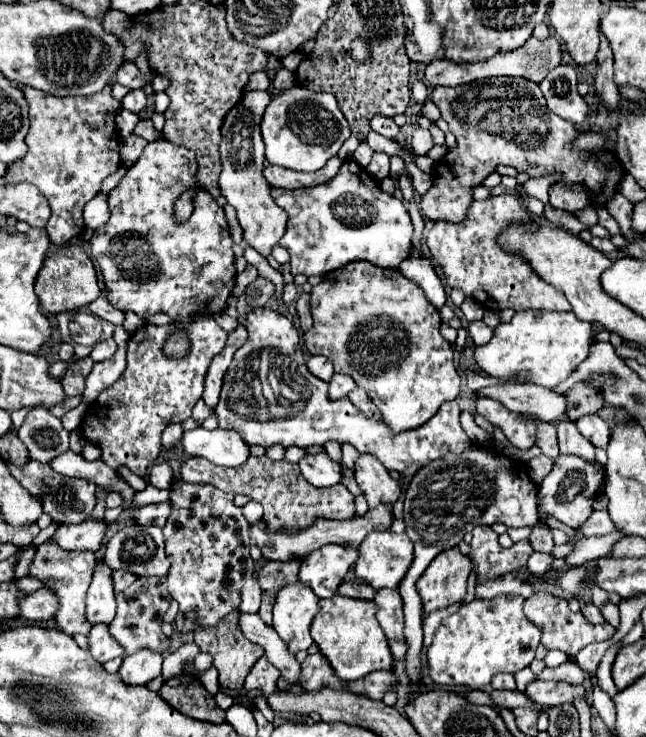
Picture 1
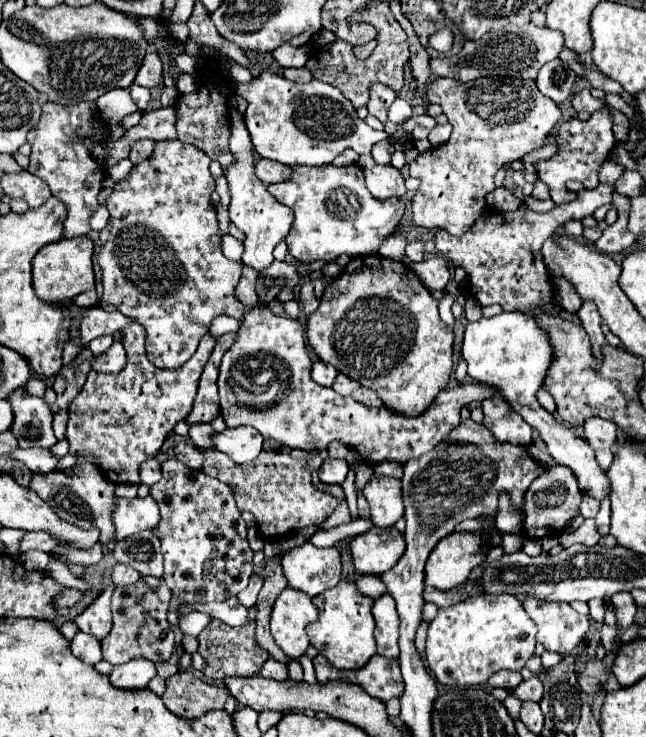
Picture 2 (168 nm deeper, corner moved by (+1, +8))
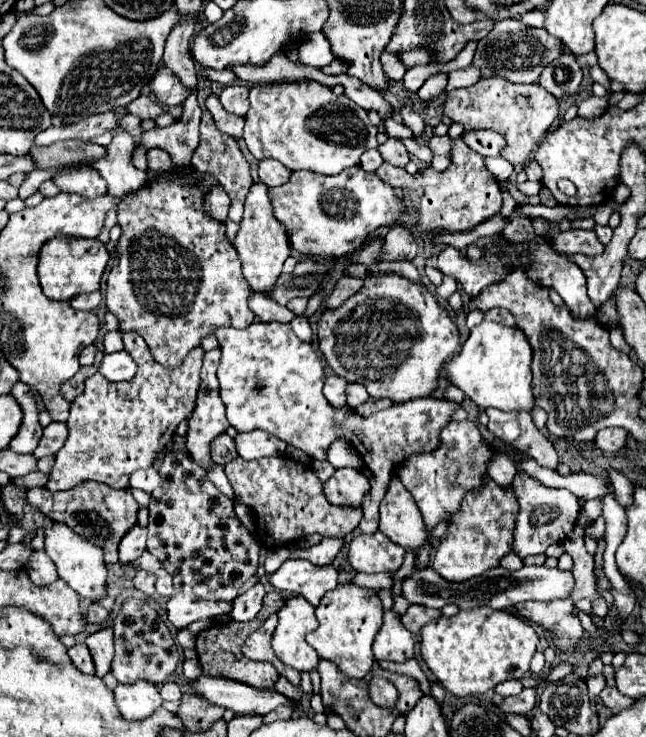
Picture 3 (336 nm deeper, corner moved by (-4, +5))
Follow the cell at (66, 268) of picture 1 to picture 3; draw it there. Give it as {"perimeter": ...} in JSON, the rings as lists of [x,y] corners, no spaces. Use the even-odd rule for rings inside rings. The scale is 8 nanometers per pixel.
{"perimeter":[[[54,237],[46,241],[38,255],[38,279],[42,291],[48,299],[68,301],[80,293],[92,293],[100,287],[102,273],[108,263],[108,251],[100,239],[80,239],[80,237]]]}

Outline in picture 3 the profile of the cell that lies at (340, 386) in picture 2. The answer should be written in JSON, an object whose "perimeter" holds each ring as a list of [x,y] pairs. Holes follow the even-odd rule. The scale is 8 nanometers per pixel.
{"perimeter":[[[350,383],[346,393],[348,393],[348,405],[352,409],[356,409],[358,405],[362,405],[362,403],[366,403],[370,399],[370,395],[364,389],[364,385],[358,385],[358,383]]]}

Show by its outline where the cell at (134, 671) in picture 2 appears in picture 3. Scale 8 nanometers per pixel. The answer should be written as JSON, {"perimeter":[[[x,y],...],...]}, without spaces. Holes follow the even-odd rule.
{"perimeter":[[[138,681],[136,685],[118,685],[114,689],[114,697],[118,713],[126,721],[146,719],[162,705],[158,689],[146,681]]]}

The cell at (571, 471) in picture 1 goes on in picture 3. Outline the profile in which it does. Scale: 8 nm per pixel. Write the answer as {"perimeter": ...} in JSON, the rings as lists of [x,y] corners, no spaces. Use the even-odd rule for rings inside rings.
{"perimeter":[[[516,471],[516,477],[512,481],[512,489],[516,489],[518,501],[520,501],[520,513],[516,519],[516,531],[514,531],[514,553],[520,559],[526,559],[528,555],[540,555],[546,553],[548,545],[562,543],[566,535],[576,527],[580,501],[574,493],[568,489],[552,489],[540,485],[540,481],[528,477],[524,471]]]}

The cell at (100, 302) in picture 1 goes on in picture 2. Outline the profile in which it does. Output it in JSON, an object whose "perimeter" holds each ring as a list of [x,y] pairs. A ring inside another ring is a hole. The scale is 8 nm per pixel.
{"perimeter":[[[91,290],[91,292],[83,292],[83,294],[75,296],[75,298],[73,298],[73,302],[75,302],[79,308],[93,306],[93,304],[97,304],[97,292],[95,292],[95,290]]]}

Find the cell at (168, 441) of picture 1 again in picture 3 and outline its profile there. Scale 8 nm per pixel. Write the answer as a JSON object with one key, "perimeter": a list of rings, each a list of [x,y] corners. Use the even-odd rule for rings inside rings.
{"perimeter":[[[214,465],[214,469],[210,469],[210,471],[208,471],[208,479],[218,487],[218,491],[222,491],[226,497],[234,499],[234,489],[232,489],[232,485],[230,485],[228,477],[224,475],[224,467]]]}

